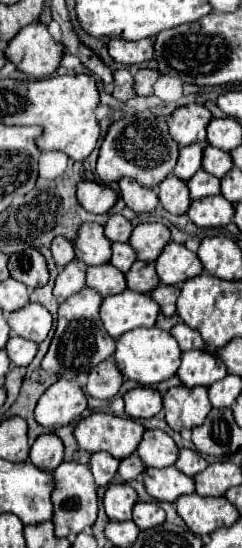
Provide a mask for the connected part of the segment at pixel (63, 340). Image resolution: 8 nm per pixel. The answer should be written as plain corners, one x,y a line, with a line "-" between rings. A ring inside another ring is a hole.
83,287
79,293
71,295
59,305
59,317
57,317
57,329
51,341
51,347
47,355
41,361
41,367
51,375
63,375
63,373
89,373
95,365
105,361
115,351
115,341
103,333
103,325
99,319
99,305
103,297
95,293
89,287

